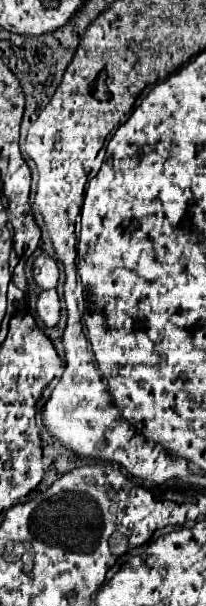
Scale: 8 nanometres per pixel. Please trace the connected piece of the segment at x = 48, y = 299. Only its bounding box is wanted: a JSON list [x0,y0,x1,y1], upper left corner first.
[37,289,61,327]

